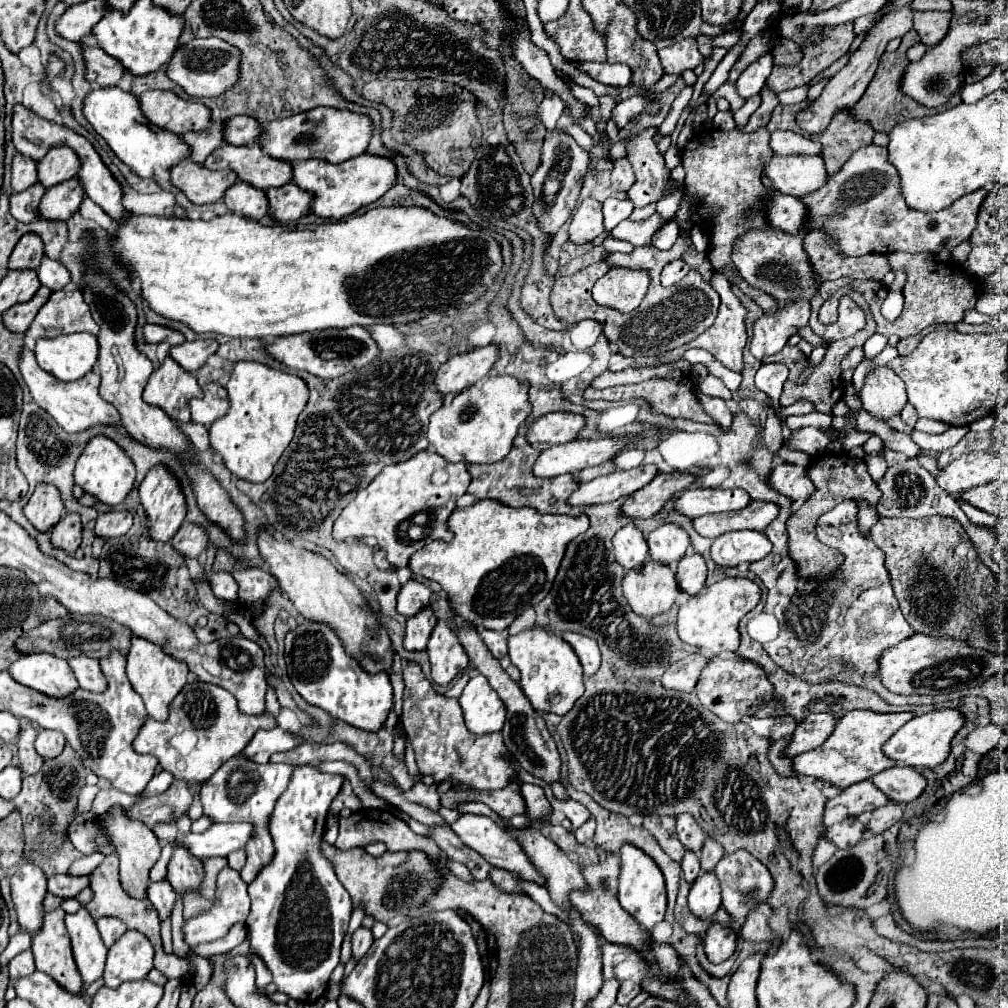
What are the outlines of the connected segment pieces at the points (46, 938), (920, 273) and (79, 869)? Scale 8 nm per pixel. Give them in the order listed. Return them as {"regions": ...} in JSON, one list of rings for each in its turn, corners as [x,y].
{"regions":[[[[62,908],[44,916],[40,932],[32,936],[32,952],[36,960],[36,970],[54,978],[62,988],[66,988],[66,992],[80,994],[84,982],[72,958],[64,916],[66,914]]],[[[892,252],[888,256],[890,264],[894,268],[904,268],[908,272],[908,280],[906,280],[906,290],[904,290],[904,310],[902,314],[894,320],[888,322],[882,312],[880,306],[887,296],[887,288],[882,282],[874,282],[874,280],[848,280],[848,284],[856,286],[858,292],[862,292],[862,296],[866,298],[866,302],[870,304],[872,316],[876,320],[876,332],[884,334],[884,336],[900,336],[900,338],[908,338],[914,336],[918,332],[922,332],[928,326],[934,324],[958,324],[964,318],[964,312],[972,310],[980,292],[976,288],[976,282],[970,274],[966,274],[966,270],[960,264],[950,264],[950,262],[928,262],[930,254],[906,254],[906,252]]],[[[99,852],[84,856],[76,860],[70,866],[67,873],[73,876],[88,875],[104,860],[104,858],[106,858],[106,856]]]]}

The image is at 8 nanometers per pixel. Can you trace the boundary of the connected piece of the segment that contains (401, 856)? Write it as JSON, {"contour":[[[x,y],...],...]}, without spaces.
{"contour":[[[322,844],[324,856],[334,864],[336,876],[342,886],[352,896],[354,906],[364,906],[366,916],[372,916],[378,922],[392,922],[396,918],[418,912],[418,906],[434,894],[440,884],[434,862],[422,852],[386,852],[378,858],[366,854],[362,848],[338,850],[336,846]]]}

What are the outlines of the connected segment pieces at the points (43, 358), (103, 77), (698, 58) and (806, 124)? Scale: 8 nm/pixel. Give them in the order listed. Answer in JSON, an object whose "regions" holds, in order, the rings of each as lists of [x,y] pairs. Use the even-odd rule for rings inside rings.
{"regions":[[[[86,332],[40,338],[34,346],[34,354],[42,370],[64,382],[72,382],[94,368],[98,360],[98,340]]],[[[82,44],[82,58],[86,66],[84,76],[92,86],[116,86],[116,82],[124,74],[122,66],[96,46]]],[[[686,38],[684,42],[676,42],[670,48],[662,48],[658,50],[658,54],[666,74],[680,74],[684,70],[692,70],[704,64],[704,58],[698,52],[698,46],[692,38]]],[[[904,6],[902,10],[894,10],[894,12],[886,14],[886,16],[868,32],[866,40],[864,40],[864,42],[860,44],[860,48],[852,54],[850,62],[848,62],[836,76],[832,76],[832,78],[828,80],[828,84],[826,84],[826,88],[822,90],[822,94],[820,94],[808,108],[804,108],[802,112],[796,114],[796,124],[798,124],[802,130],[810,132],[810,134],[820,134],[820,132],[824,132],[824,130],[828,128],[832,116],[834,116],[838,110],[848,110],[848,108],[852,108],[854,102],[858,102],[858,98],[862,98],[862,92],[864,92],[868,84],[870,84],[870,80],[872,80],[872,76],[874,76],[874,72],[876,72],[876,66],[878,66],[878,60],[880,60],[880,56],[882,56],[884,50],[886,50],[886,44],[888,44],[892,38],[904,36],[904,34],[912,28],[912,16],[914,16],[914,12],[910,10],[910,6]]]]}

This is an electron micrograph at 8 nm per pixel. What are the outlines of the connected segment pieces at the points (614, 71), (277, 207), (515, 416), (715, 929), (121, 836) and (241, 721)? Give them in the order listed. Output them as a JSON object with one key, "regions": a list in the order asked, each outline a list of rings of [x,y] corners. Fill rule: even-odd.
{"regions":[[[[588,62],[588,64],[580,64],[578,66],[580,72],[588,74],[590,78],[602,82],[602,84],[610,84],[610,86],[630,86],[632,82],[632,70],[626,64],[608,64],[608,62]]],[[[292,182],[280,188],[268,188],[266,198],[270,202],[270,216],[278,222],[294,222],[304,216],[312,204],[308,192],[300,190]]],[[[488,376],[488,380],[470,386],[430,416],[426,434],[430,446],[448,462],[498,462],[512,450],[512,440],[532,410],[526,388],[526,384],[518,384],[518,380],[510,376]]],[[[718,924],[710,926],[710,930],[706,932],[706,938],[704,938],[704,950],[712,964],[720,964],[720,962],[728,960],[736,950],[734,930],[718,926]]],[[[114,806],[110,810],[110,816],[106,818],[106,828],[108,828],[108,832],[112,836],[112,842],[116,846],[116,852],[120,856],[120,882],[122,882],[122,888],[132,898],[146,898],[148,896],[150,870],[152,870],[154,862],[160,858],[158,838],[154,836],[154,832],[150,832],[150,828],[146,828],[146,824],[130,820],[128,816],[124,816],[120,806]]],[[[194,680],[188,682],[170,704],[170,718],[166,722],[156,722],[152,718],[146,720],[134,740],[134,750],[140,754],[156,756],[160,766],[172,772],[176,778],[190,782],[206,782],[226,760],[244,750],[246,742],[250,742],[256,730],[270,730],[274,726],[276,722],[270,714],[258,718],[240,714],[236,698],[228,690]],[[184,732],[192,732],[196,736],[196,744],[192,744],[188,750],[178,750],[172,740],[176,736],[182,736]]]]}

